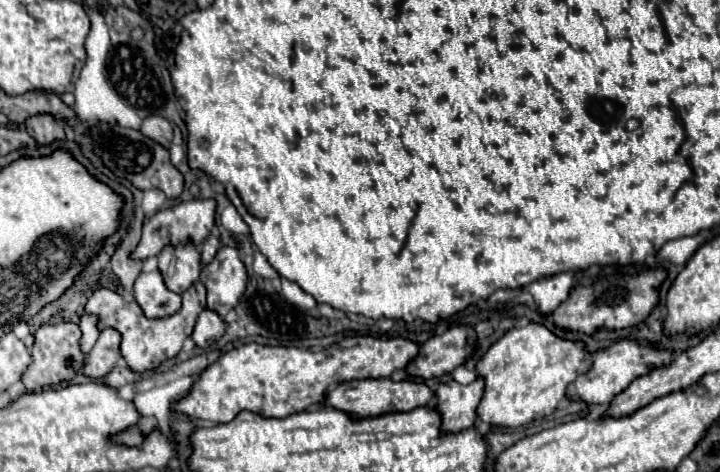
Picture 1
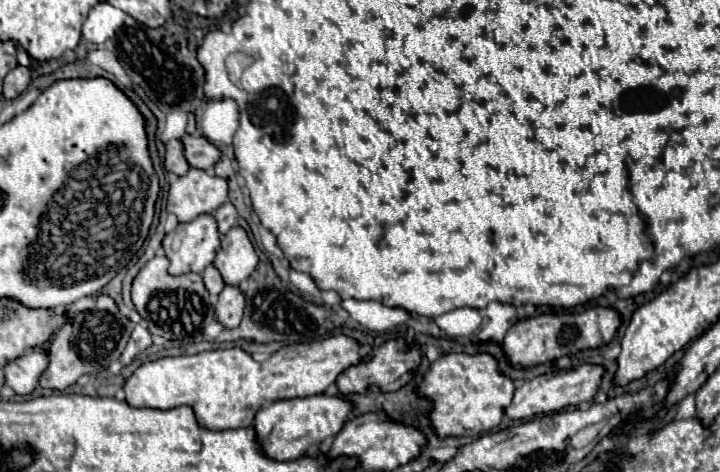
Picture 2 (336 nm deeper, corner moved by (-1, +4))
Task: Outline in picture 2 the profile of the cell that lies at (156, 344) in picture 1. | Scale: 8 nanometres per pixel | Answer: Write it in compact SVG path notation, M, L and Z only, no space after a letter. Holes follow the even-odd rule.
M208 266L208 268L204 270L202 278L204 278L204 284L206 284L206 288L208 288L208 292L210 292L212 296L218 296L218 294L222 292L222 288L226 286L224 280L222 280L222 276L220 276L220 272L218 272L214 266Z

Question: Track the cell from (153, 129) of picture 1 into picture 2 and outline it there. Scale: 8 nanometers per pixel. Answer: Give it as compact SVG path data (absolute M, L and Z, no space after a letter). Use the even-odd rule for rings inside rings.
M184 136L182 142L190 166L206 172L214 170L214 166L220 160L220 150L212 142L208 142L204 136Z

